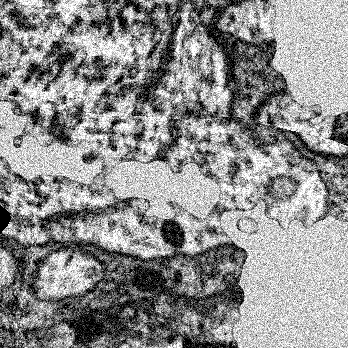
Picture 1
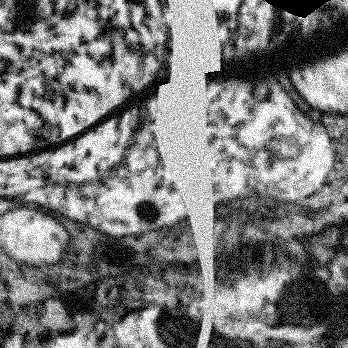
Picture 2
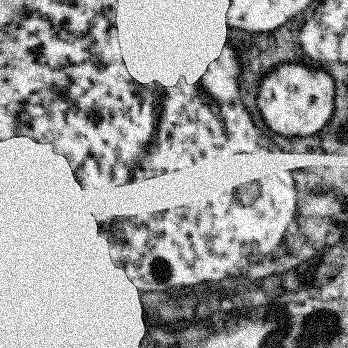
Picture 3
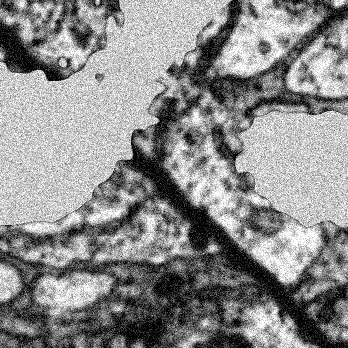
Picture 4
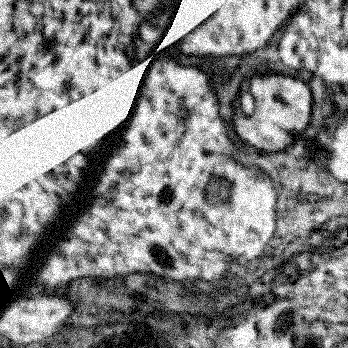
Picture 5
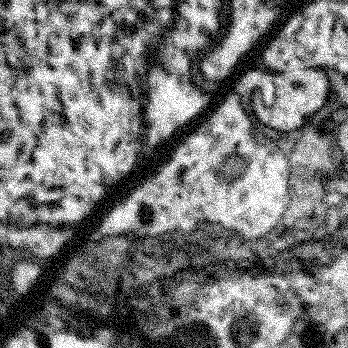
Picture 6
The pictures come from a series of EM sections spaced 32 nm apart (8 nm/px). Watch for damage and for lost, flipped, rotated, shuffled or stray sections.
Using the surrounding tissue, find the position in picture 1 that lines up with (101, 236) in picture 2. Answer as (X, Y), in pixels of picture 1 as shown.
(130, 262)

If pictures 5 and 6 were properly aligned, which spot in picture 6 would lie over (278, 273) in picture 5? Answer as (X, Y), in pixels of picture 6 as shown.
(293, 259)

